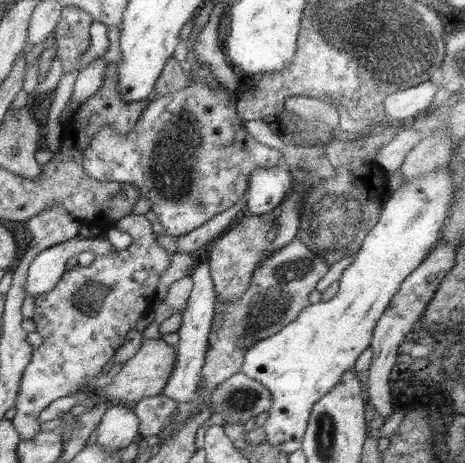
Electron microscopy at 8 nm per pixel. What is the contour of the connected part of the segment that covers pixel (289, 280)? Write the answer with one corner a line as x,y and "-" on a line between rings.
294,238
289,244
282,246
282,249
279,249
269,258
266,258
261,263
261,266
253,272
248,289
242,294
241,298
230,302
218,301
217,298
214,300
214,318
210,326
210,334
208,334
208,349
206,350
204,365
200,372
199,382
202,388
198,390
198,394
195,394
195,397
190,402
177,402
173,420
174,423
183,421
188,414
191,413
191,410
197,405
200,405
200,403
210,404
210,393
212,393
212,389
214,389
219,382
240,372
247,348
245,348
245,346
239,346
238,338
246,338
246,340
248,340
248,338
250,338
250,340
256,338
256,340
259,341
272,336
272,334
276,334
276,331
286,326
288,322
292,322
300,310
309,304
308,295
315,290
318,280
328,271
328,268
329,265
327,262
315,256
314,252
310,252
298,239

